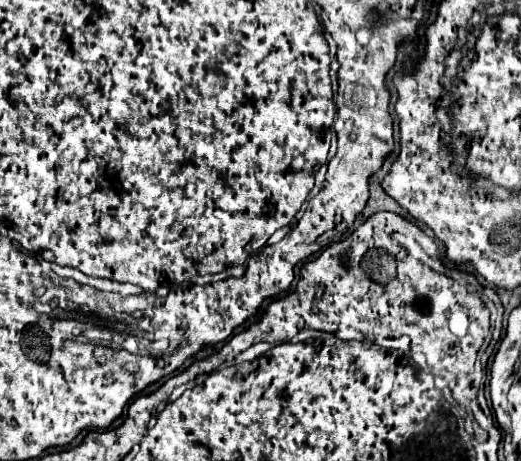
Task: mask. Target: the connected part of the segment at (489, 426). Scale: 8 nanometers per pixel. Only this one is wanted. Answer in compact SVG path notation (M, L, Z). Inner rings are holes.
M489 406L488 410L490 410L490 414L484 414L484 410L479 413L474 413L474 419L480 427L487 431L488 435L490 435L490 431L494 430L494 428L498 429L498 427L493 423L493 415Z

